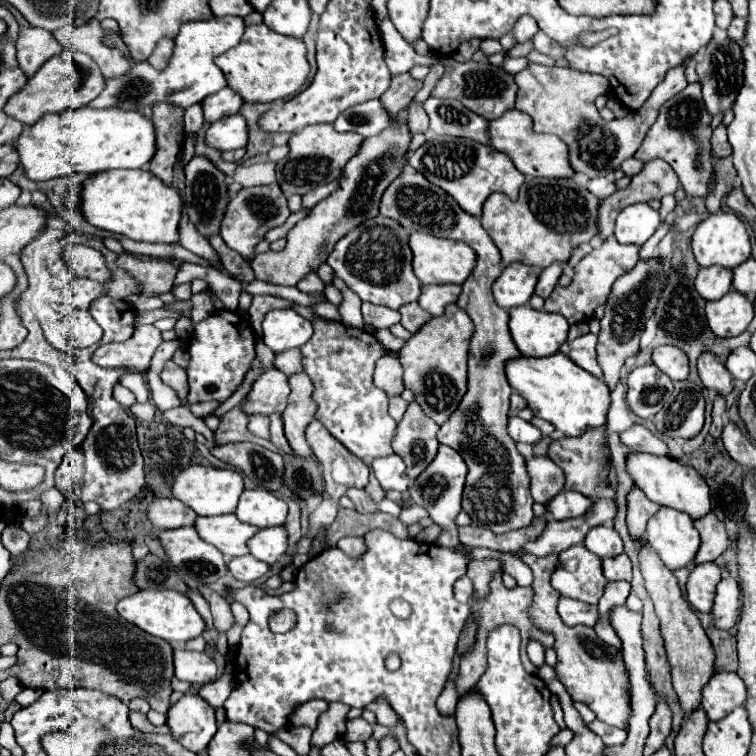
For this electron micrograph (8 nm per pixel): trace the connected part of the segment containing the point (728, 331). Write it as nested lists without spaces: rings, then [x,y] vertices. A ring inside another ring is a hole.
[[[730,290],[720,300],[706,304],[708,326],[718,338],[732,338],[742,334],[754,318],[754,302],[750,296]]]

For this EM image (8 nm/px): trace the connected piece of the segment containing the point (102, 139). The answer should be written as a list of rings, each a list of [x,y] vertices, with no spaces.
[[[86,105],[62,114],[46,114],[30,130],[24,130],[20,134],[20,138],[16,140],[16,150],[20,154],[20,166],[30,180],[50,180],[58,176],[70,176],[74,172],[98,174],[116,168],[144,168],[156,152],[156,132],[152,118],[146,118],[136,110],[94,110]]]

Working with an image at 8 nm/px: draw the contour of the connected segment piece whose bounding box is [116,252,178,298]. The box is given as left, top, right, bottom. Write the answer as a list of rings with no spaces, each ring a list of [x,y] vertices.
[[[124,252],[116,260],[116,264],[122,270],[126,270],[132,278],[136,278],[140,284],[144,284],[142,296],[146,296],[146,298],[170,292],[174,278],[176,278],[176,272],[178,272],[178,268],[172,262],[166,262],[162,258],[156,258],[156,262],[150,262],[150,260],[142,262],[142,260],[136,260],[128,252]]]

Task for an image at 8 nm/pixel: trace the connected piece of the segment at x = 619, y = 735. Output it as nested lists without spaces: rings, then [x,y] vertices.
[[[596,719],[587,724],[588,728],[600,736],[604,744],[608,746],[623,744],[626,740],[627,732]]]

